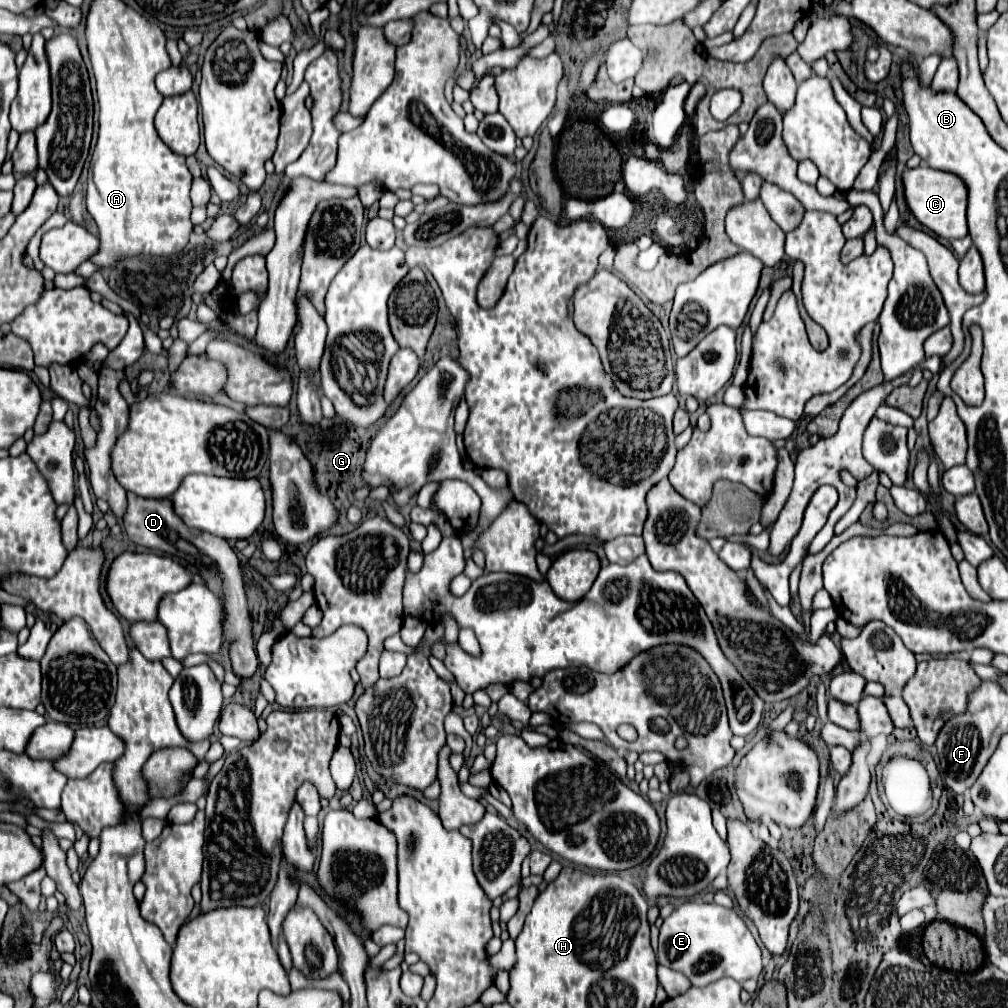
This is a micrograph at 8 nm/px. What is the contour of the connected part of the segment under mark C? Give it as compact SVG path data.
M918 166L912 170L904 170L904 192L908 208L914 212L914 216L938 236L954 240L964 238L968 234L968 188L960 176L934 168L930 170L930 166Z

